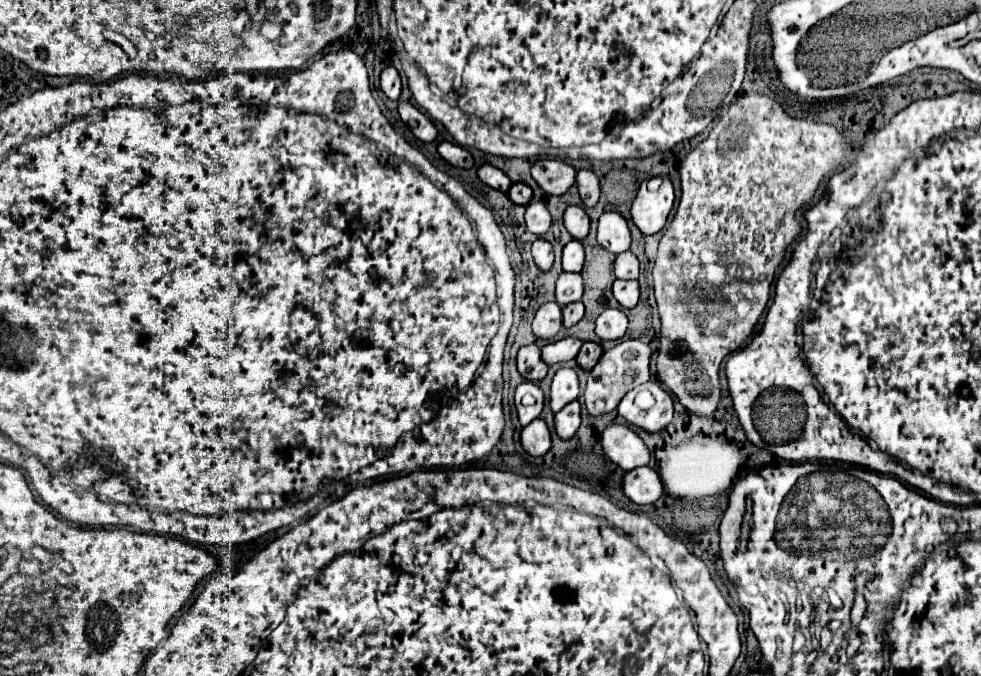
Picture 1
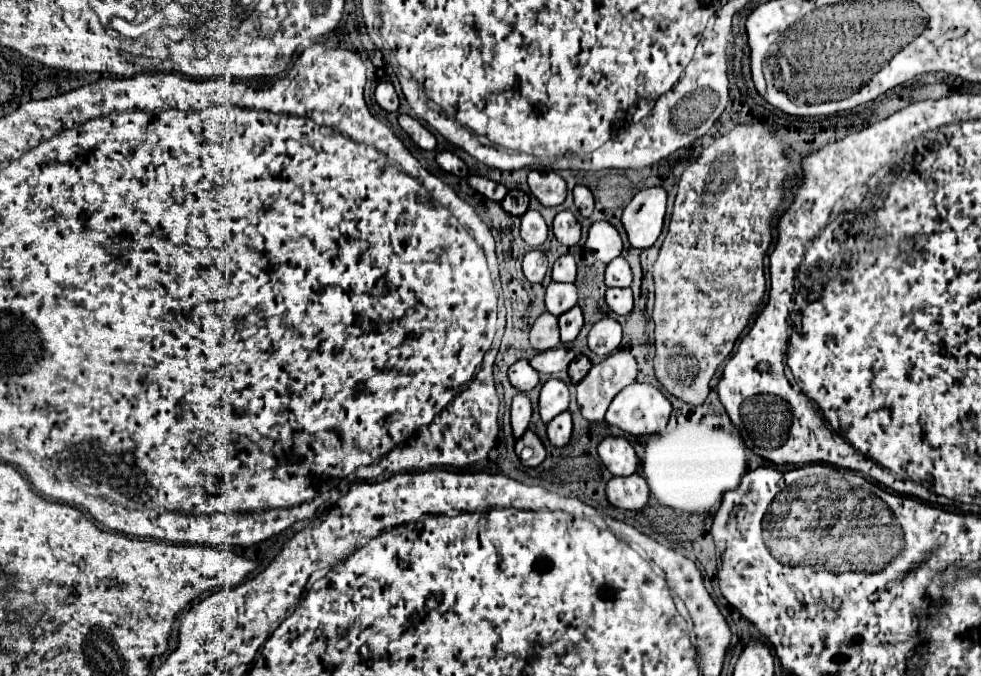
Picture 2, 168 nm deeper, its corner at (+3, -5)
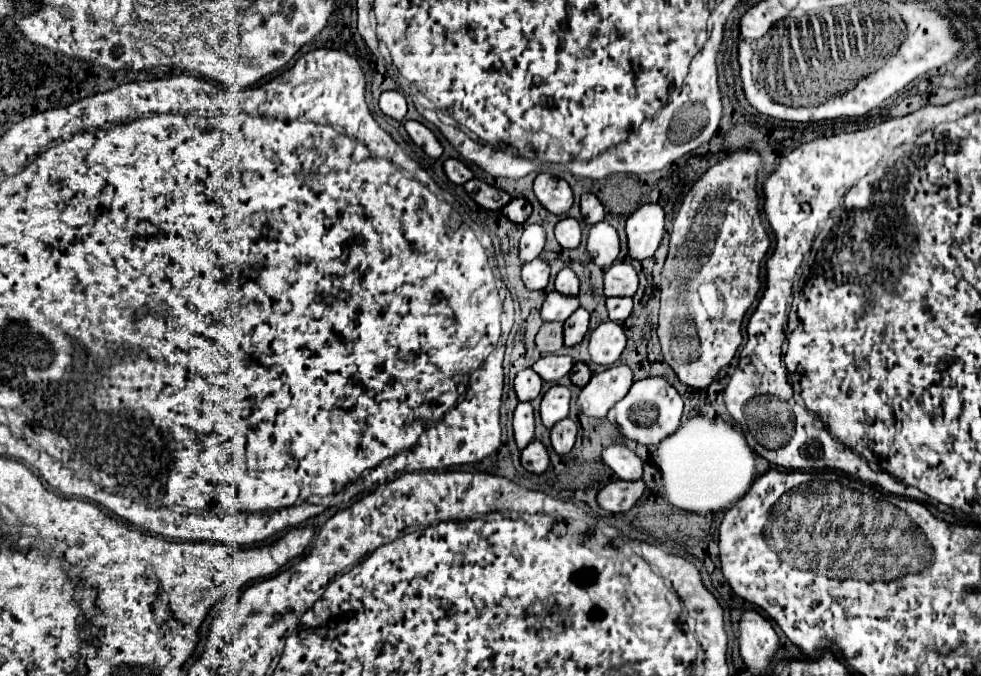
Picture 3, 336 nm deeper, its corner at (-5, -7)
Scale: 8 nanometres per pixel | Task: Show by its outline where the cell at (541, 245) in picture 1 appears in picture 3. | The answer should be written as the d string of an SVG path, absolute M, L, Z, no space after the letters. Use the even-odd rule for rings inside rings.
M532 260L522 266L522 282L528 290L544 290L548 284L550 266L544 260Z

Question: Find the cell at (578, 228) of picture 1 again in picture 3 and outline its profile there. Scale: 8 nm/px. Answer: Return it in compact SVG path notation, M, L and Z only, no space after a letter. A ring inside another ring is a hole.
M564 218L556 224L556 240L562 248L576 248L580 244L580 224L574 218Z

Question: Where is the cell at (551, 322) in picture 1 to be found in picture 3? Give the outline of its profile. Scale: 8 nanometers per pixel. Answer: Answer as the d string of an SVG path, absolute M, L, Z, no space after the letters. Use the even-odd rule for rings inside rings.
M546 322L540 326L536 334L536 346L542 354L554 354L564 346L564 336L562 336L562 324L558 322Z

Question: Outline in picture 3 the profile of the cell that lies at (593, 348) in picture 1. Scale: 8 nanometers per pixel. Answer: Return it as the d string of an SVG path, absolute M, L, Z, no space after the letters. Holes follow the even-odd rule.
M576 362L574 368L570 370L570 380L572 380L572 384L574 384L574 386L580 386L580 388L590 382L590 376L592 376L592 372L590 372L588 364L584 364L584 362Z

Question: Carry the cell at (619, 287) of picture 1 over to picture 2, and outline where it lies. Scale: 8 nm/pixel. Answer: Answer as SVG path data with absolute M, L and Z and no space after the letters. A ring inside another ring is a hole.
M608 288L606 290L606 302L616 314L630 314L634 300L630 288Z

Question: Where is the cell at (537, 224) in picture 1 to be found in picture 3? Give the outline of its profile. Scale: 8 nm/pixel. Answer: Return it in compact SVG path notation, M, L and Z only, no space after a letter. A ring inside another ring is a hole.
M538 224L526 226L526 230L520 238L520 260L530 262L530 260L538 258L544 248L544 240L546 240L546 234L544 234L542 226L538 226Z

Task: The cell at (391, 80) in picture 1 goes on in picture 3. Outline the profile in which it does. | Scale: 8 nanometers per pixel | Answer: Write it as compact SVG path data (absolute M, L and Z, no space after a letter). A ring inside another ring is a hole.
M382 92L378 104L380 104L380 110L394 120L402 120L406 114L406 100L400 92Z

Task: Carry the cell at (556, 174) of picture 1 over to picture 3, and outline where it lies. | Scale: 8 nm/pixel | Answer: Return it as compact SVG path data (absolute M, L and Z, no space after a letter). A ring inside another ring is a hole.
M538 174L534 180L534 194L540 204L552 214L566 214L572 206L572 190L566 180L550 174Z

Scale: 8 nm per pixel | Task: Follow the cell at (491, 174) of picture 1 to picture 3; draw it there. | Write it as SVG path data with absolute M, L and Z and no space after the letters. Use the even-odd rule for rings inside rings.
M476 178L468 180L464 184L464 190L472 196L472 200L476 204L480 204L486 210L502 210L512 200L510 194L506 194L504 190L498 190L498 188L490 186L490 184L482 182L482 180L476 180Z

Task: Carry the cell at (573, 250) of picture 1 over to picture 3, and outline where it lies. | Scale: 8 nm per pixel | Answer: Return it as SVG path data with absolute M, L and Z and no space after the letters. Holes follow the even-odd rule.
M564 268L558 272L556 276L556 284L554 288L558 292L562 292L564 296L578 296L578 278L570 268Z

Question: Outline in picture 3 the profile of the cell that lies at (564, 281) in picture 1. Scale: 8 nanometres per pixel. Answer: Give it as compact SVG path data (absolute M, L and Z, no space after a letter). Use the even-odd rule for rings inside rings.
M552 290L540 308L540 316L544 322L564 322L578 306L578 298L566 298Z

